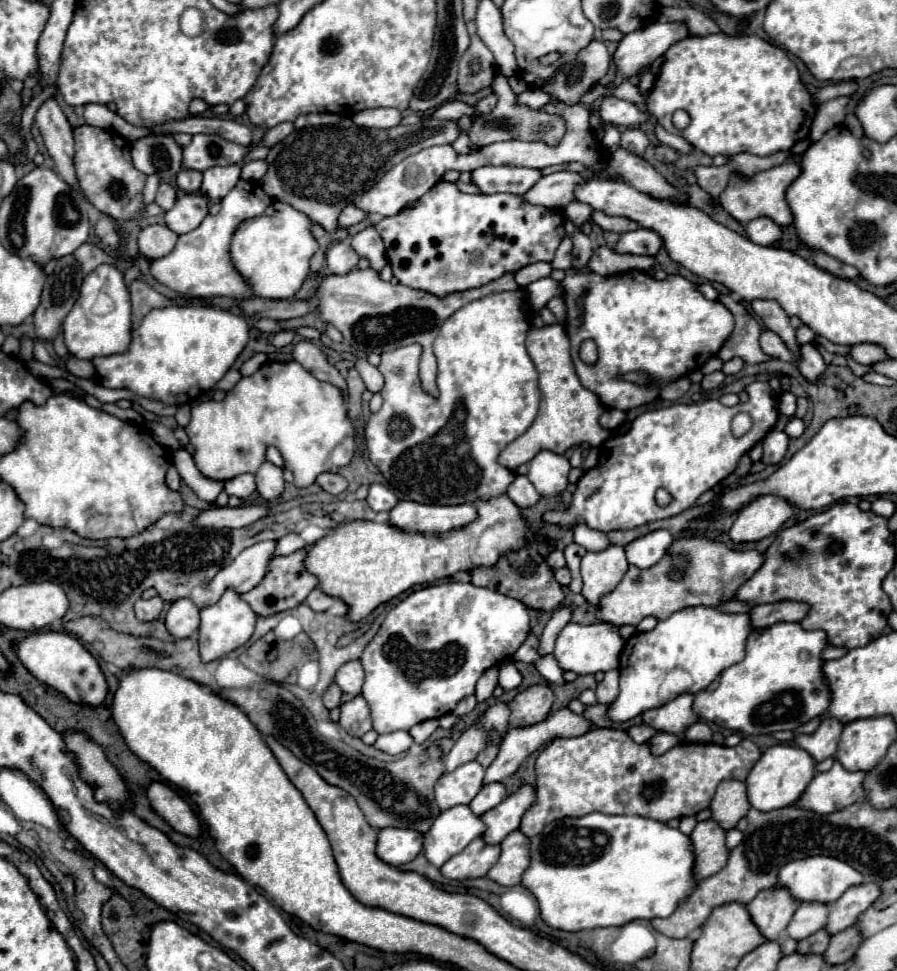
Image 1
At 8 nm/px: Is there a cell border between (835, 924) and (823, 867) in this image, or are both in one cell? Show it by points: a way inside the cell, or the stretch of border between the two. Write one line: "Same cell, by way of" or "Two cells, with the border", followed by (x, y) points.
Two cells, with the border (831, 905), (835, 900), (838, 900), (849, 888), (851, 888), (851, 886), (862, 884), (864, 881)

